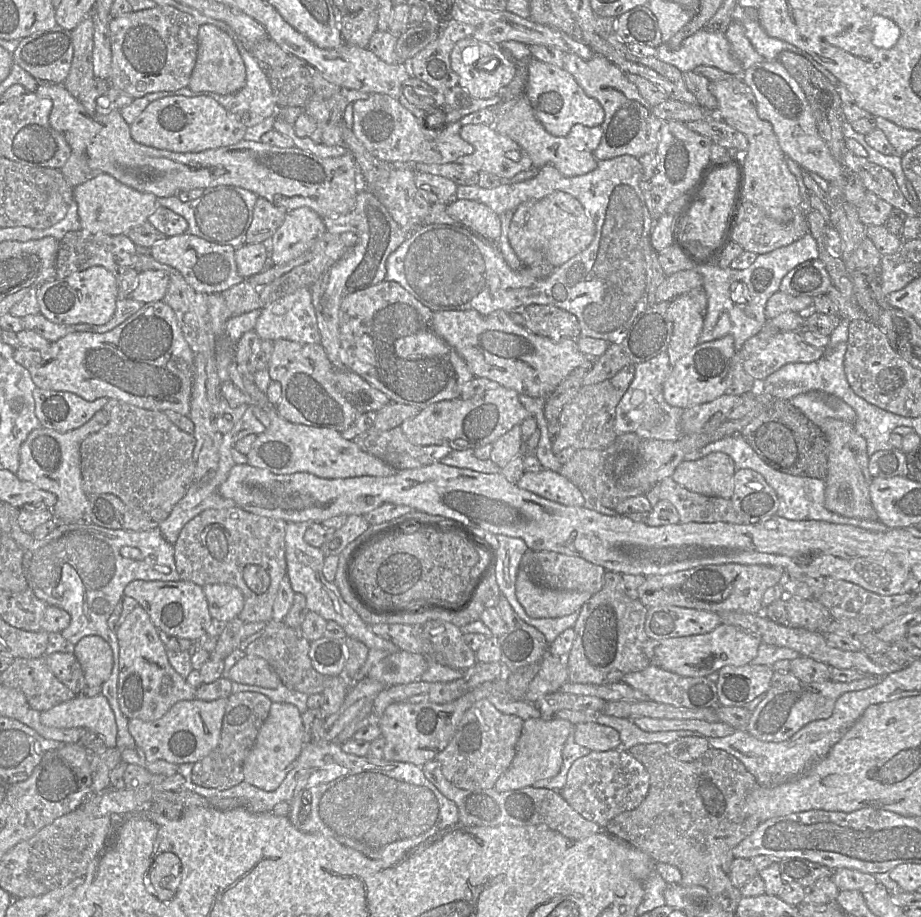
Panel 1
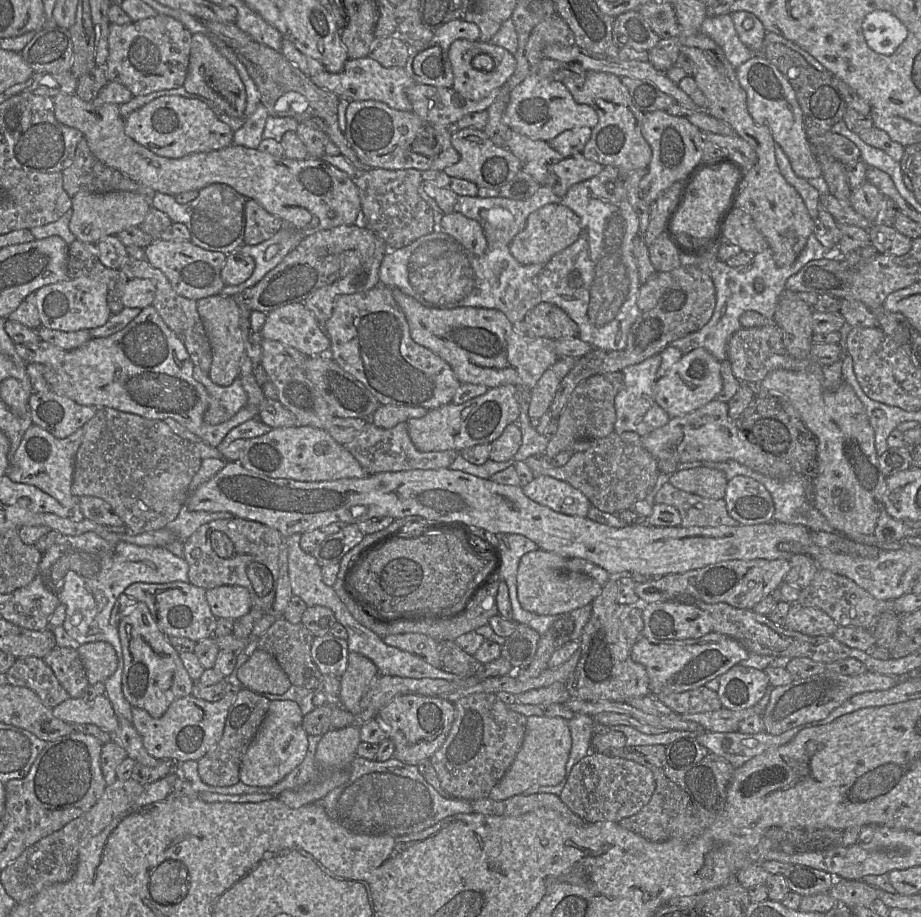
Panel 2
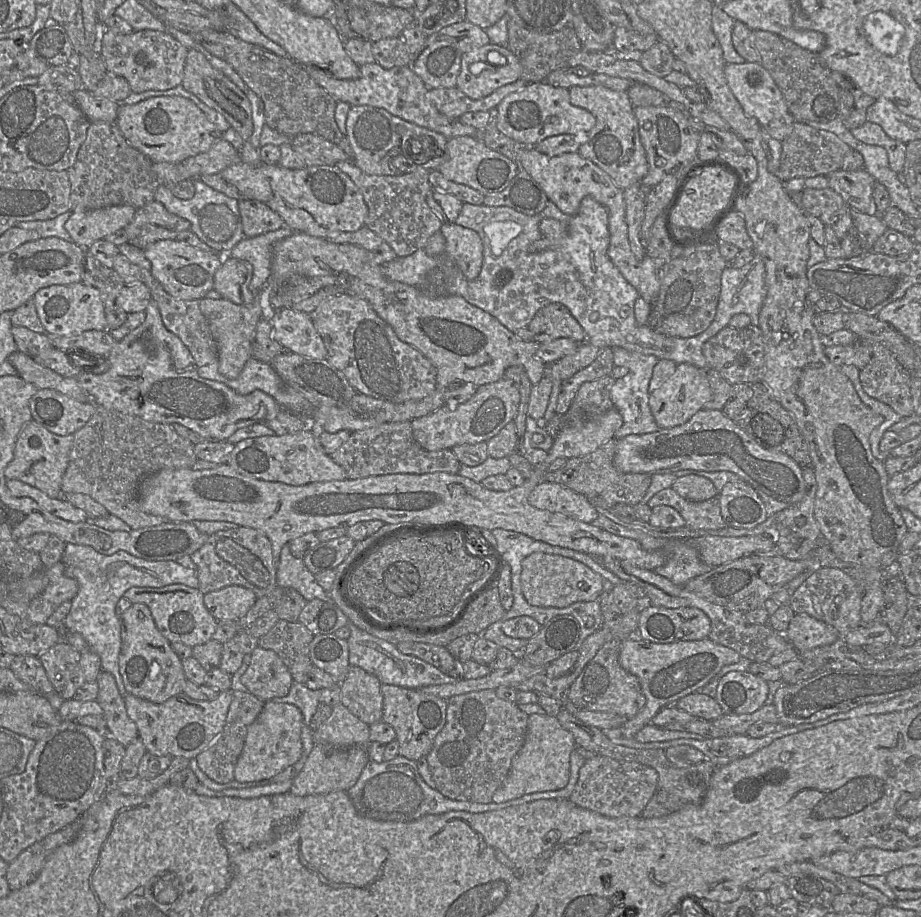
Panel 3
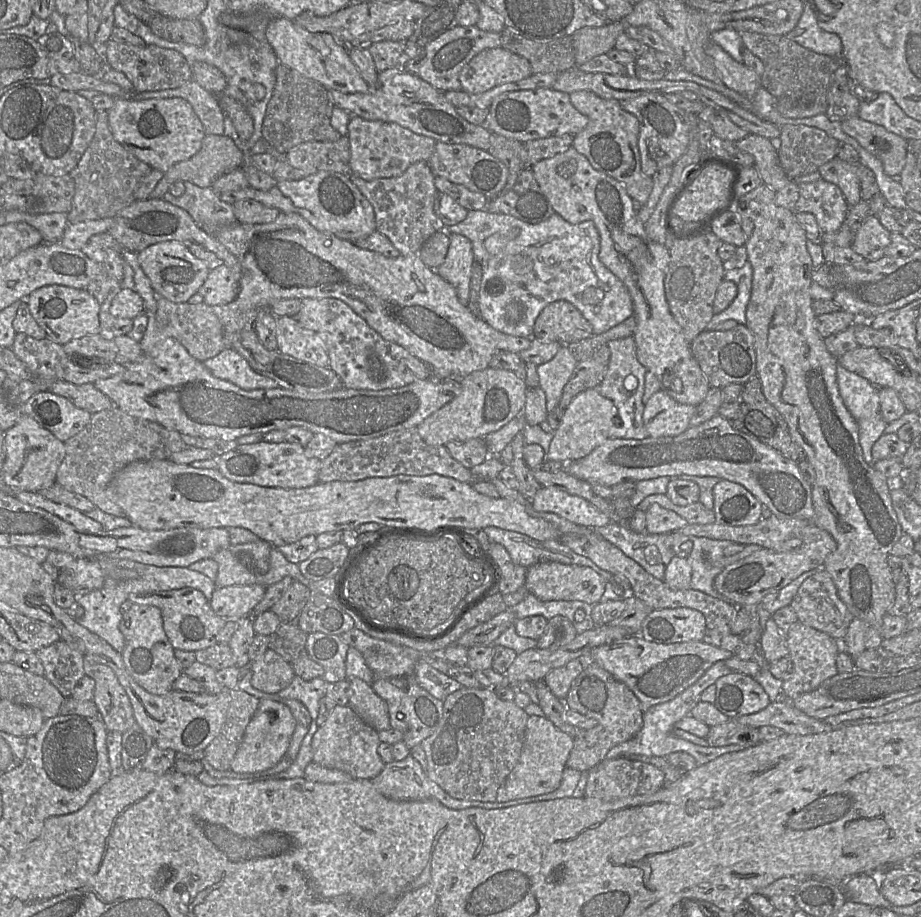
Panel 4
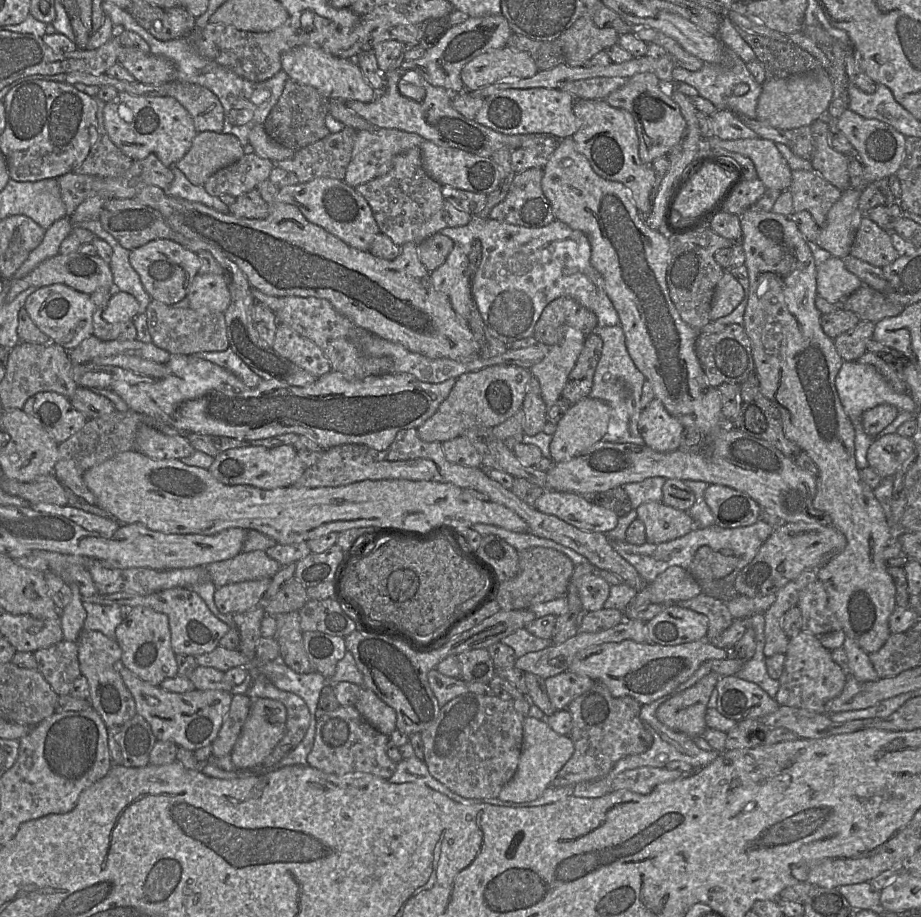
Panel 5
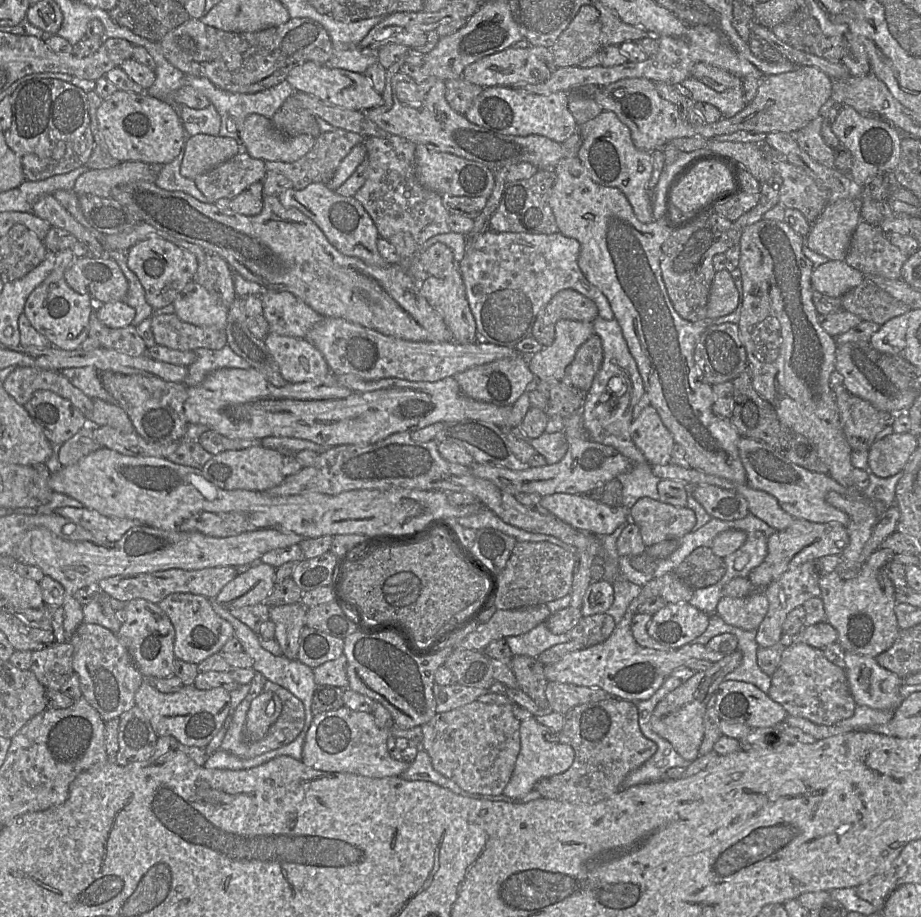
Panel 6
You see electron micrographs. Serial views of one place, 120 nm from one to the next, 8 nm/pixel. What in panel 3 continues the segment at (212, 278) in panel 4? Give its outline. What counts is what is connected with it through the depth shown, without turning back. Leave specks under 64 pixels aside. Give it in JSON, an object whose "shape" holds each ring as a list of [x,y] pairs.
{"shape":[[[225,256],[214,274],[213,290],[237,305],[250,304],[255,295],[249,289],[252,274],[253,267],[248,261]]]}

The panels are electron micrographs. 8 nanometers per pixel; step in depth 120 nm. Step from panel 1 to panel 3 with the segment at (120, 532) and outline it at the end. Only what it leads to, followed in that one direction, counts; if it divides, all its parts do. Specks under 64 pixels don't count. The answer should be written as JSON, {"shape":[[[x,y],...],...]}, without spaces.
{"shape":[[[66,543],[61,558],[65,575],[78,583],[77,594],[71,600],[69,613],[61,623],[66,631],[80,634],[90,650],[99,655],[101,670],[113,675],[119,693],[126,695],[119,671],[121,651],[120,620],[115,606],[124,592],[131,587],[162,587],[170,584],[185,584],[198,588],[196,569],[184,567],[173,560],[146,560],[119,550],[104,555],[88,545]]]}

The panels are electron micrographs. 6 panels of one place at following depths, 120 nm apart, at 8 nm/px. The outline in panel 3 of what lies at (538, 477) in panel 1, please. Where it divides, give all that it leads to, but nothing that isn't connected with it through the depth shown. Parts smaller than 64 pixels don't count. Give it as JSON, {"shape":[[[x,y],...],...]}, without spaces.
{"shape":[[[554,482],[539,483],[530,493],[528,501],[537,509],[561,513],[585,523],[592,523],[599,516],[584,495]]]}

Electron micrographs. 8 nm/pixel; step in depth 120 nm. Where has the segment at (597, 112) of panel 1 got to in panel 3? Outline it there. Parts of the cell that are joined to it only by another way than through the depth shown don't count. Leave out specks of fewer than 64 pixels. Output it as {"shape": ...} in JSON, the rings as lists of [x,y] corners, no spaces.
{"shape":[[[546,81],[529,83],[522,90],[509,94],[495,110],[499,131],[525,147],[533,147],[552,136],[589,132],[596,123],[589,111],[570,103],[568,89],[553,87]]]}

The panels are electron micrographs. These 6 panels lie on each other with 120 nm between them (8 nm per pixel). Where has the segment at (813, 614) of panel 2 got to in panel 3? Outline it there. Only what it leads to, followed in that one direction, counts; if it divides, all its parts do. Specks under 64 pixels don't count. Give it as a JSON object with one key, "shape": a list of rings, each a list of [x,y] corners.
{"shape":[[[798,613],[790,621],[785,637],[799,655],[814,648],[834,643],[840,638],[840,633],[825,622],[806,613]]]}

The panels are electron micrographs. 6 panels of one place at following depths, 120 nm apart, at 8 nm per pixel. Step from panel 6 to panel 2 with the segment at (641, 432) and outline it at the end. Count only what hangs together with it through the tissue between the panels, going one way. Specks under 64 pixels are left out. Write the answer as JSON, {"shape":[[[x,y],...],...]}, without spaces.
{"shape":[[[696,348],[675,363],[655,384],[654,397],[657,404],[675,418],[703,407],[716,399],[722,390],[721,362],[704,348]]]}

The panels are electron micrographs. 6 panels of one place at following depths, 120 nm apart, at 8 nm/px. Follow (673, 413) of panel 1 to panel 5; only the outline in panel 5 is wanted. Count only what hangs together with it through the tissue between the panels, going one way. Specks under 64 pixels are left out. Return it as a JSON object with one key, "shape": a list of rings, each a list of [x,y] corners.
{"shape":[[[620,325],[596,327],[594,331],[603,341],[602,355],[596,367],[589,397],[603,401],[610,407],[608,430],[602,440],[613,443],[645,445],[638,431],[638,421],[642,410],[640,399],[644,375],[631,359],[625,343],[625,335]]]}

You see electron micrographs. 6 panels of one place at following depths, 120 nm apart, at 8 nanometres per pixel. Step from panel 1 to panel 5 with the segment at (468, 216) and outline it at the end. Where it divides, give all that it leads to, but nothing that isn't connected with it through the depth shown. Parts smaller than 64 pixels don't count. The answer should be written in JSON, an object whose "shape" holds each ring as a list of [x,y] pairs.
{"shape":[[[454,244],[444,264],[431,272],[435,289],[446,294],[453,310],[468,322],[472,308],[472,290],[468,255]]]}

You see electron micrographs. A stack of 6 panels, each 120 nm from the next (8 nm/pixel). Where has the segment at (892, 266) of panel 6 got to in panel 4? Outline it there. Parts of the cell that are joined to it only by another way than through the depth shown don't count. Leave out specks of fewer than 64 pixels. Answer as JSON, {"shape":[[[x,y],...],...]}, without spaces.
{"shape":[[[870,216],[854,235],[851,248],[866,260],[876,261],[885,256],[885,249],[890,243],[890,234],[877,216]]]}

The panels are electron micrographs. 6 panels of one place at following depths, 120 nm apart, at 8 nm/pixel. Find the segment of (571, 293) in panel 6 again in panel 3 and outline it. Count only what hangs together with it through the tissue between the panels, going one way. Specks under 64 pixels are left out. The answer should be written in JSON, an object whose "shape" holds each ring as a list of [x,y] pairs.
{"shape":[[[550,303],[540,308],[527,326],[533,340],[539,344],[548,343],[558,338],[568,338],[576,343],[586,341],[586,333],[561,303]]]}

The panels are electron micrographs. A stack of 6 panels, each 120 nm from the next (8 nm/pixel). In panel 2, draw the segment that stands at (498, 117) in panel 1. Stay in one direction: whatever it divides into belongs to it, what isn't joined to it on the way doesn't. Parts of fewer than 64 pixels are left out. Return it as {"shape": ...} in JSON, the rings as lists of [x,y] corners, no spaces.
{"shape":[[[510,128],[507,148],[518,158],[522,171],[532,176],[541,186],[550,188],[559,197],[565,196],[574,184],[595,177],[603,170],[601,164],[585,158],[582,153],[561,155],[549,145],[549,142],[532,140]]]}

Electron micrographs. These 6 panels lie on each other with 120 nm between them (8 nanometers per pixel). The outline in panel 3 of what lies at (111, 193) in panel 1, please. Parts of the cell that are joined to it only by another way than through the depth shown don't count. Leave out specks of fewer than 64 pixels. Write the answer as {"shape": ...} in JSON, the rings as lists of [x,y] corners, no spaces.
{"shape":[[[116,205],[90,211],[73,211],[64,224],[72,242],[87,249],[97,240],[126,227],[136,209],[130,205]]]}

